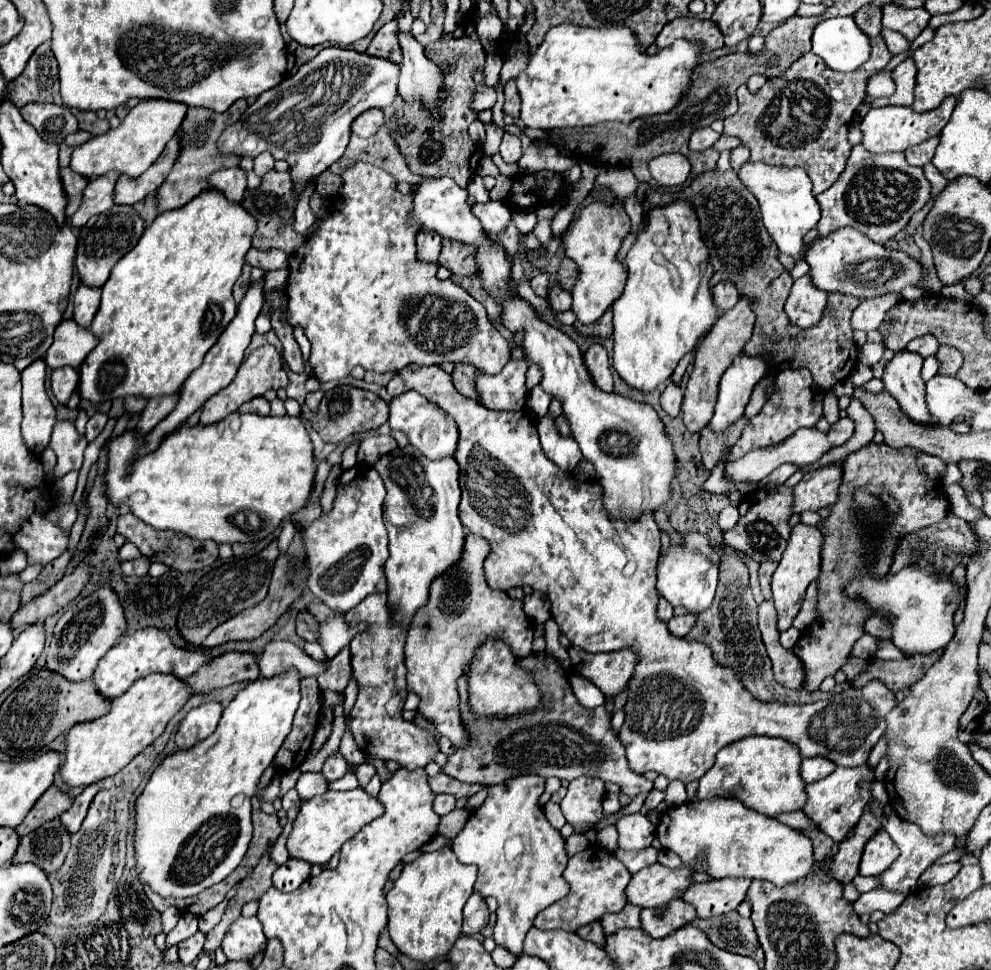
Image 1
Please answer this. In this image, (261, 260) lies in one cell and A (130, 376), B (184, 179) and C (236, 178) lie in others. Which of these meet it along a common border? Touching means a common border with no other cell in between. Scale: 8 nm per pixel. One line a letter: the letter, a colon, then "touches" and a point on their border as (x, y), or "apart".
A: touches (246, 255)
B: apart
C: apart

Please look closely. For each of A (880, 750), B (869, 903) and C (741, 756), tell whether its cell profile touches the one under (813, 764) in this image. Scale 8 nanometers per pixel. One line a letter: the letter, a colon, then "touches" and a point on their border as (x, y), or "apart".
A: apart
B: apart
C: touches (800, 774)

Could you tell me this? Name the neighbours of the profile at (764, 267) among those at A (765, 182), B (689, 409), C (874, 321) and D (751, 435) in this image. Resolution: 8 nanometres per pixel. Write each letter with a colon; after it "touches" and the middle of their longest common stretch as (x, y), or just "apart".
A: touches (760, 210)
B: touches (754, 320)
C: touches (851, 315)
D: touches (811, 375)

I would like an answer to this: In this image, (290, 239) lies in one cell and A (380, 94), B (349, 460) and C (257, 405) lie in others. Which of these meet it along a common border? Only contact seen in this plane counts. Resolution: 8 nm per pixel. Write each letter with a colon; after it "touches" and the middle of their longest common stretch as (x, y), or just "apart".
A: touches (291, 186)
B: apart
C: apart

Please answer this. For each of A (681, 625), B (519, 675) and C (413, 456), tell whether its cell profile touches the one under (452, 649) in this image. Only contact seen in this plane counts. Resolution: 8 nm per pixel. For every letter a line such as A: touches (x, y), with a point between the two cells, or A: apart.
A: apart
B: touches (485, 642)
C: touches (437, 577)

